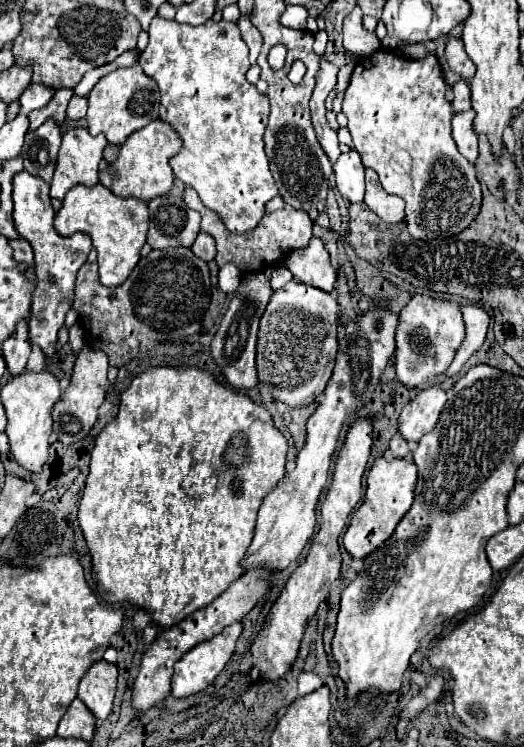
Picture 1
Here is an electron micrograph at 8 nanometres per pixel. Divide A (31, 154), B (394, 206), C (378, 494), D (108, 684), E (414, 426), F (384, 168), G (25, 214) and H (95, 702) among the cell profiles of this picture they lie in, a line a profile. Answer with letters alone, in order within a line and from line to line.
A
B
C
D H
E
F
G

